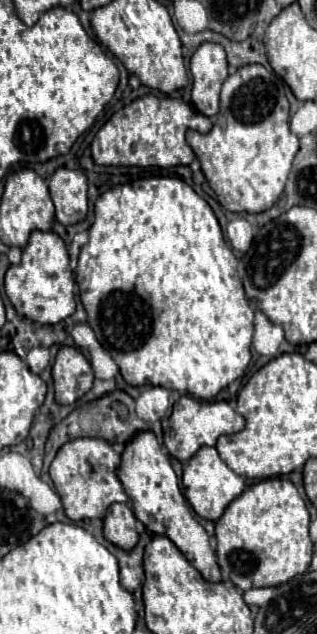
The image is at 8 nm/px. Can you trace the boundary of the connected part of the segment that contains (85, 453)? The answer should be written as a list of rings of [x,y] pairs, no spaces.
[[[77,438],[61,446],[55,460],[51,462],[49,474],[59,498],[63,498],[61,502],[65,514],[73,522],[87,520],[87,518],[103,518],[111,504],[129,500],[115,472],[119,462],[121,462],[119,452],[115,452],[109,442],[99,438]]]

